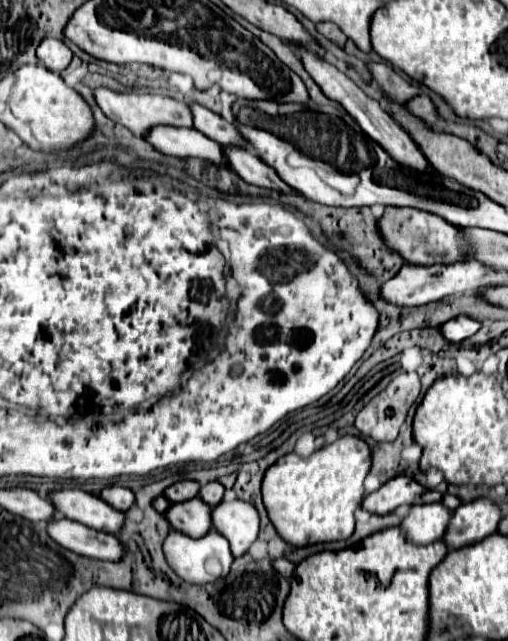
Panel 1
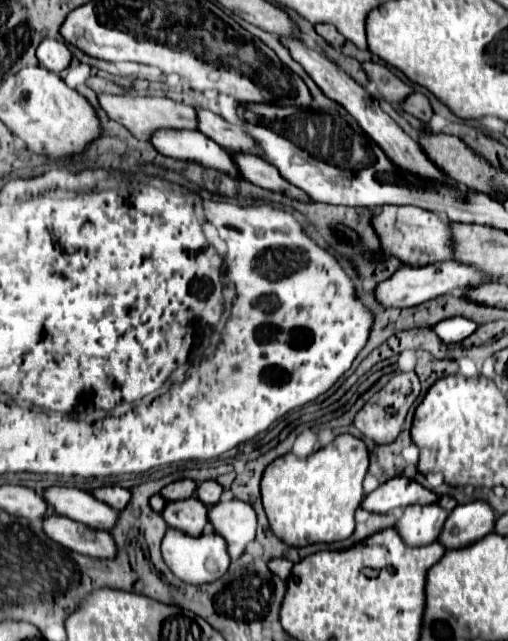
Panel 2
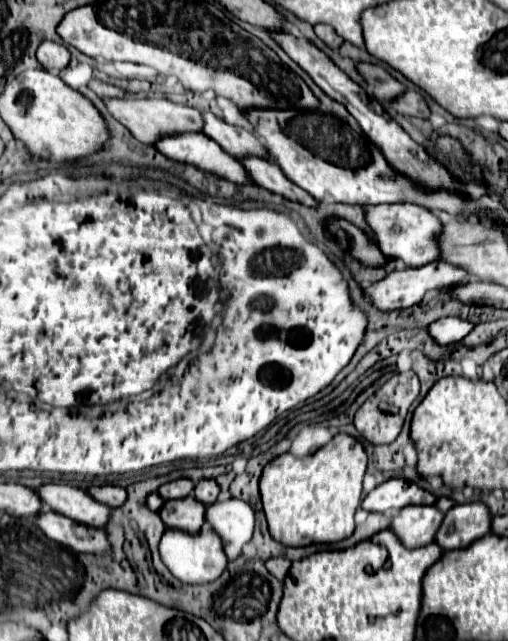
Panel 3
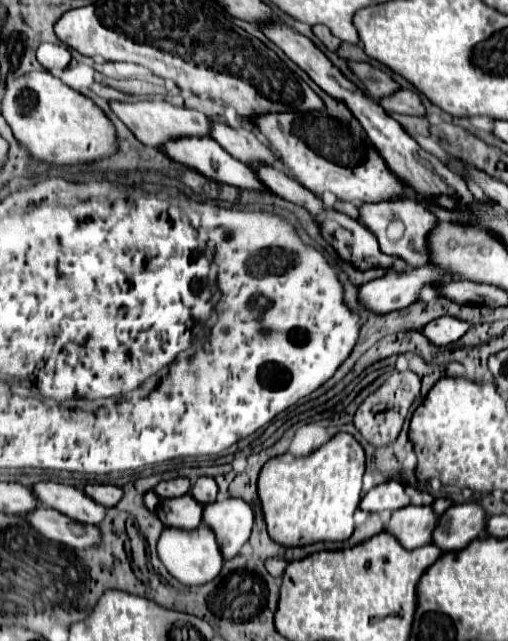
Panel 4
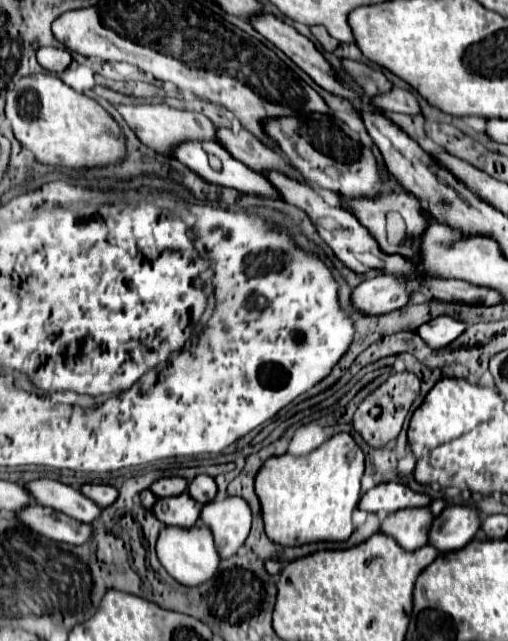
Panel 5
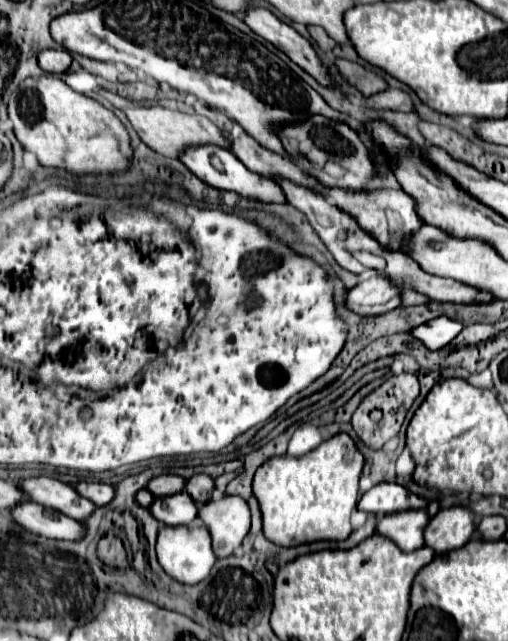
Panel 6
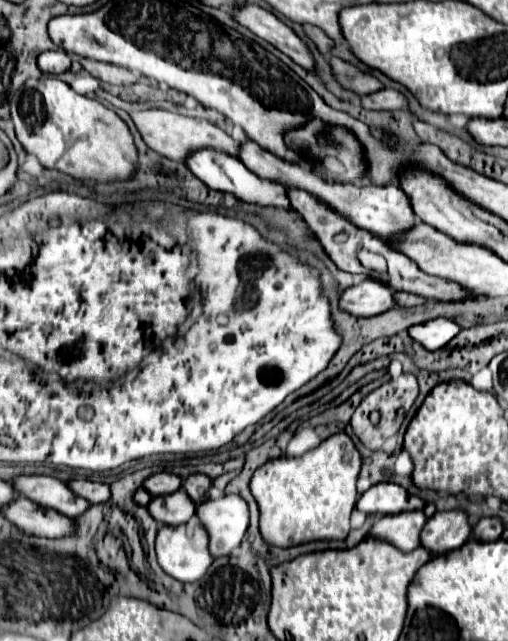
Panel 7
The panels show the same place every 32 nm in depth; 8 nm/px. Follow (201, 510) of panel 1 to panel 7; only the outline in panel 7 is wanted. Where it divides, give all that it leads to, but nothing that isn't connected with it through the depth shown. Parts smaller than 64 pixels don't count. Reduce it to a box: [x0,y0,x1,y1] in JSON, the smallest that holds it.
[146,490,196,526]

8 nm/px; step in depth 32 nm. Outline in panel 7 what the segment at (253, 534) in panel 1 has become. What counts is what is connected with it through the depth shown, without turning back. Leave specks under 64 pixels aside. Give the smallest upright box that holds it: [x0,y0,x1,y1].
[196,494,248,558]

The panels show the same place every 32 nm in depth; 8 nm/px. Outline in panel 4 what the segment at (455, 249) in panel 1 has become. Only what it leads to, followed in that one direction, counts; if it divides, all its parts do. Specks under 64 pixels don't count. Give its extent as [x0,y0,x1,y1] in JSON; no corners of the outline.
[358,200,438,268]

